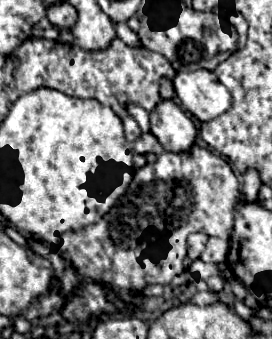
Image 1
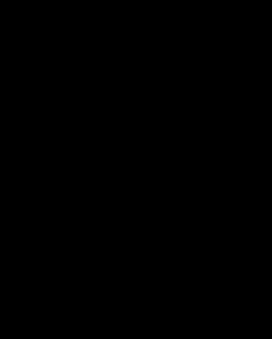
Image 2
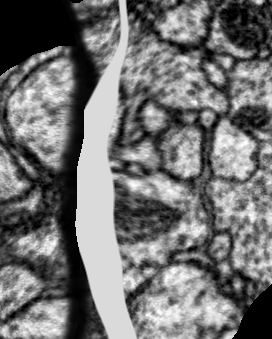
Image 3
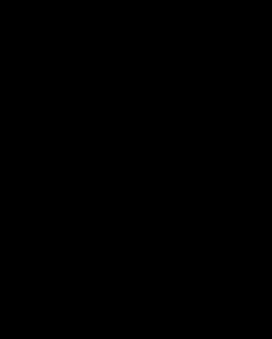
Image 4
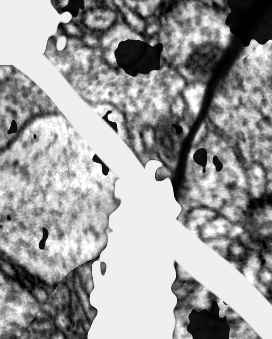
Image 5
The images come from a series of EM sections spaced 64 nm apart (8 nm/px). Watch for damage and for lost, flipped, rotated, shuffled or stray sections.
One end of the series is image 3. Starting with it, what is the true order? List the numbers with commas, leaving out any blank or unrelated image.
3, 1, 5

